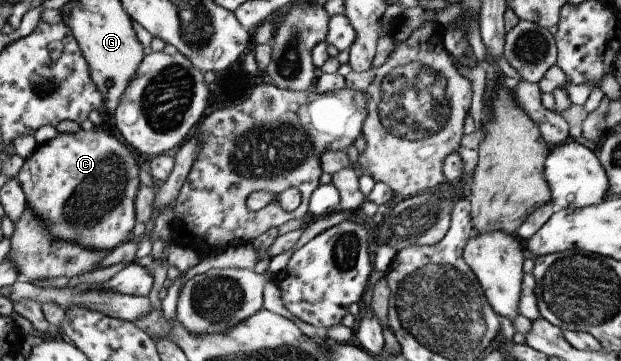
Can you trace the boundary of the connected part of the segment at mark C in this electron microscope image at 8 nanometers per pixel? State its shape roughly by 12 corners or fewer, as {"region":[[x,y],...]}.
{"region":[[94,126],[25,159],[27,207],[55,239],[132,238],[140,162]]}

